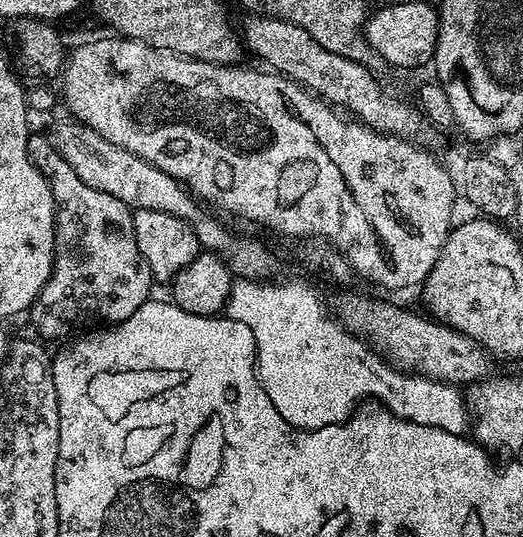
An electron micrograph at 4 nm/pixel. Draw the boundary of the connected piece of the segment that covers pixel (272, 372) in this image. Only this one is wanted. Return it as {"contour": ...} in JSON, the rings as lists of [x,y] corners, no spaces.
{"contour":[[[240,278],[233,281],[226,307],[227,317],[238,320],[254,332],[256,341],[256,375],[260,378],[270,404],[278,408],[278,416],[300,430],[321,430],[344,422],[357,404],[375,400],[398,418],[408,422],[442,428],[442,432],[463,435],[470,426],[470,411],[465,395],[446,382],[433,382],[431,378],[401,372],[385,360],[363,338],[356,337],[345,328],[339,318],[324,307],[324,302],[308,286],[300,282],[272,282]]]}

